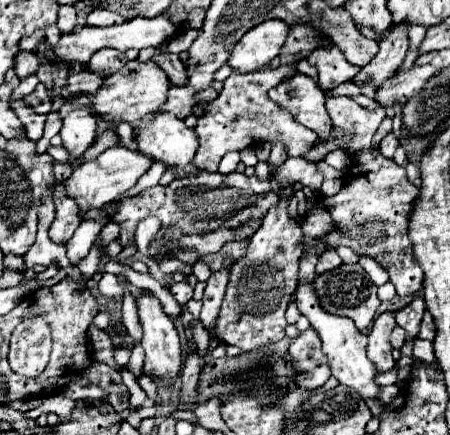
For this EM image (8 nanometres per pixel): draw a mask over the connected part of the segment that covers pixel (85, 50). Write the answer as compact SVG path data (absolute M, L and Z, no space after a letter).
M165 16L151 18L151 20L133 18L133 20L127 20L119 26L109 26L109 28L95 28L95 26L87 26L87 24L75 24L75 28L69 34L61 34L61 40L53 46L53 52L55 52L55 58L59 62L87 64L91 60L91 56L95 52L103 50L103 48L115 48L115 50L121 50L121 52L127 52L129 48L143 50L143 48L149 48L149 46L161 46L163 42L173 38L175 32L177 32L177 28Z

